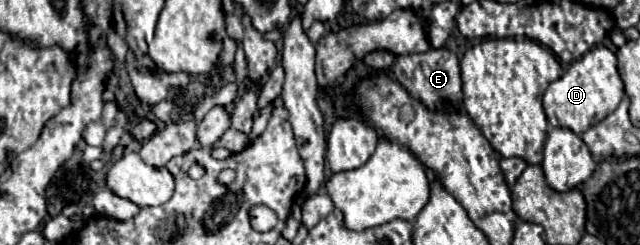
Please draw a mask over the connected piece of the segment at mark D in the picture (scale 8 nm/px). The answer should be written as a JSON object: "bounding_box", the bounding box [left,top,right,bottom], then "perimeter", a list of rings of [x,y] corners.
{"bounding_box":[543,47,623,133],"perimeter":[[[595,47],[589,49],[579,61],[575,61],[563,77],[553,81],[545,95],[543,95],[543,107],[547,121],[553,127],[567,127],[573,133],[583,133],[583,129],[589,129],[593,123],[607,117],[607,113],[613,113],[623,99],[623,81],[617,71],[617,57],[607,47]]]}

